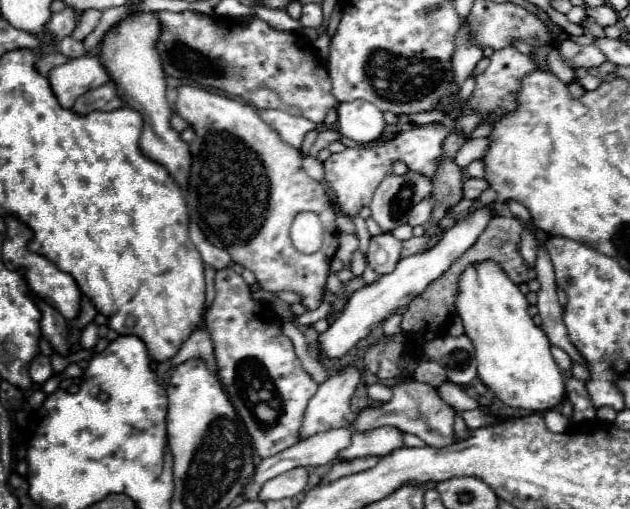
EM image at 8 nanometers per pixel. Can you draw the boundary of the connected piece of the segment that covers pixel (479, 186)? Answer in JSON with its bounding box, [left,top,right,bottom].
[463,179,489,199]

